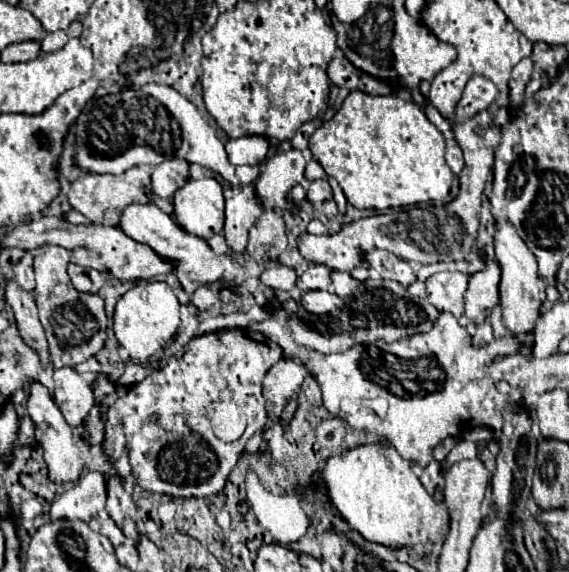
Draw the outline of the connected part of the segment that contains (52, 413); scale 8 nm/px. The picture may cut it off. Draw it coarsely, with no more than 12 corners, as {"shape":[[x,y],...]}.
{"shape":[[33,383],[27,411],[41,429],[53,483],[77,481],[85,459],[43,385]]}

